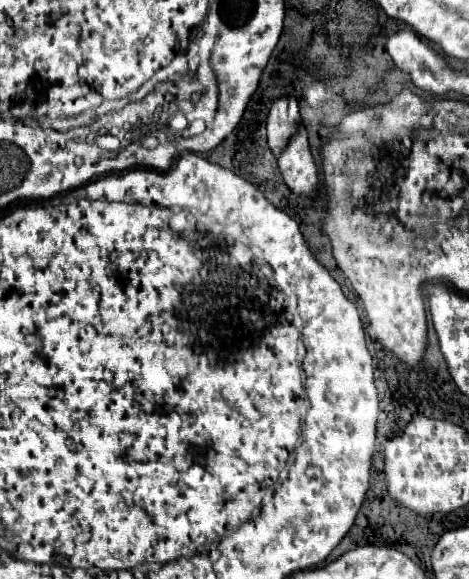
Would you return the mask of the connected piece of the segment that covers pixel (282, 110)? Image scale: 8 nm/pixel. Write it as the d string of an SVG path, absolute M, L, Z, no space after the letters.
M280 96L272 102L266 126L268 126L268 144L276 156L286 146L288 138L296 132L296 126L300 122L298 110L300 108L296 96Z

